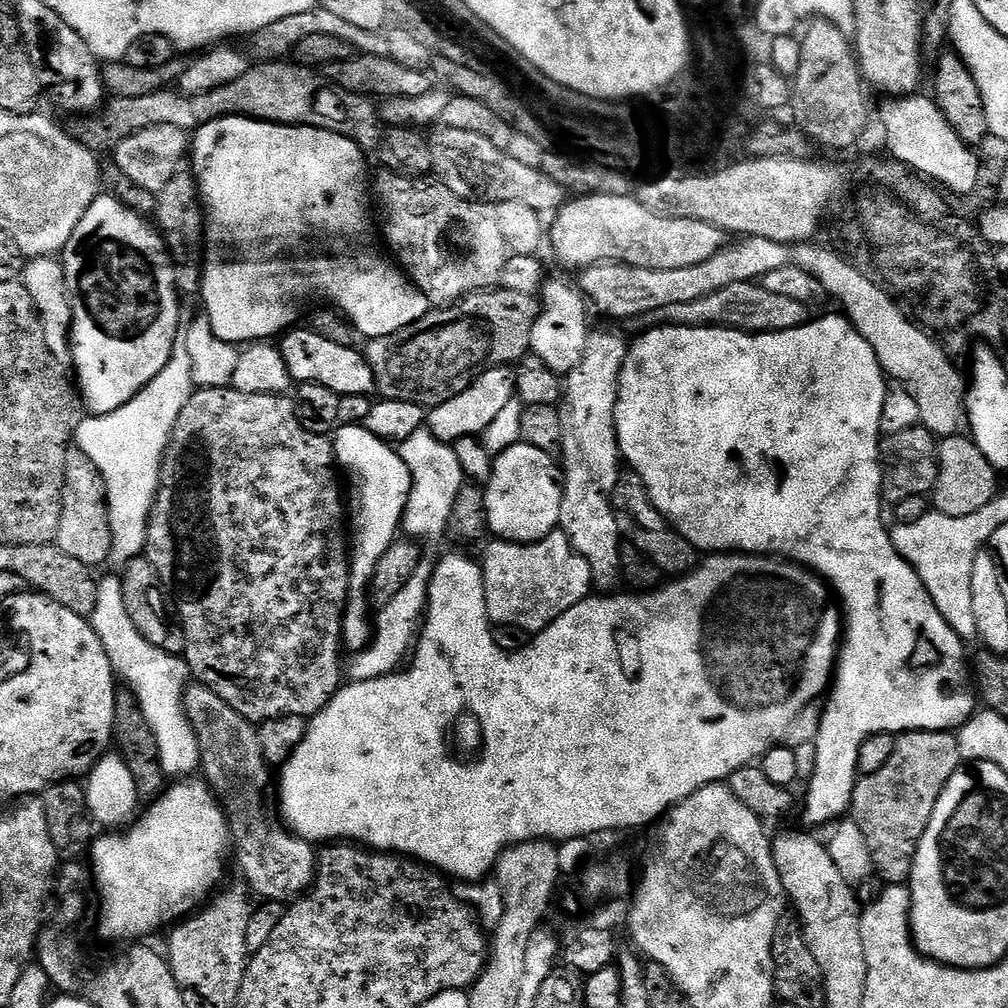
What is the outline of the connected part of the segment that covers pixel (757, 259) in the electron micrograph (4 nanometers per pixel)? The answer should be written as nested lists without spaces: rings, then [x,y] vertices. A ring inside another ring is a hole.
[[[750,236],[732,243],[721,248],[718,254],[706,258],[706,262],[698,262],[698,266],[682,266],[678,270],[650,270],[615,262],[592,264],[579,273],[578,287],[595,311],[597,308],[602,315],[613,316],[616,320],[632,320],[635,316],[636,319],[643,318],[654,310],[662,310],[662,306],[675,306],[681,302],[694,302],[698,298],[706,298],[706,294],[714,294],[718,290],[724,289],[725,286],[734,286],[734,282],[759,281],[766,274],[770,274],[770,270],[778,270],[782,266],[793,264],[814,274],[823,291],[829,292],[844,307],[841,308],[843,315],[847,316],[852,327],[858,330],[858,334],[862,334],[862,338],[866,338],[866,342],[870,342],[880,367],[895,383],[903,384],[904,389],[910,394],[910,398],[914,398],[914,402],[918,402],[918,414],[922,427],[930,430],[932,435],[937,438],[955,436],[961,431],[966,420],[966,380],[964,382],[960,377],[959,370],[952,365],[955,363],[941,350],[935,339],[918,326],[914,326],[914,322],[910,322],[906,318],[904,311],[899,308],[892,297],[886,294],[886,290],[874,286],[874,282],[870,282],[870,278],[863,276],[855,264],[845,259],[839,251],[836,253],[832,248],[823,248],[822,245],[816,244],[817,242],[790,245]]]

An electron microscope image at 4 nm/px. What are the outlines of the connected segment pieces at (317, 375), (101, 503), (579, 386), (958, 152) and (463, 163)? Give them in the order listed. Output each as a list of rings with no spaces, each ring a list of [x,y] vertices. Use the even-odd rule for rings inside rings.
[[[293,327],[279,337],[278,347],[282,358],[286,362],[286,370],[297,385],[321,384],[337,394],[362,394],[372,396],[376,392],[376,379],[370,370],[367,355],[363,351],[337,346],[326,338],[318,338],[307,327]]]
[[[70,450],[66,454],[66,474],[62,486],[62,518],[58,522],[58,534],[54,543],[62,550],[62,554],[70,554],[70,558],[75,558],[93,570],[99,569],[99,564],[107,565],[112,559],[112,531],[104,479],[98,466],[94,466],[94,462],[90,462],[90,458],[86,458],[86,454],[79,450]]]
[[[593,331],[588,338],[588,349],[582,354],[582,360],[578,366],[574,366],[562,384],[562,399],[558,405],[560,417],[562,418],[562,471],[564,473],[564,501],[562,502],[562,514],[560,515],[560,528],[570,538],[570,542],[574,546],[574,550],[582,558],[586,558],[586,562],[592,571],[592,582],[597,589],[612,590],[617,583],[621,583],[620,575],[620,550],[622,547],[622,537],[618,530],[618,522],[614,522],[614,510],[612,509],[612,491],[614,486],[619,482],[622,475],[622,457],[620,455],[620,443],[616,437],[616,403],[618,402],[618,390],[620,389],[620,375],[622,374],[622,366],[628,357],[629,341],[623,340],[616,332],[596,332]]]
[[[913,94],[885,101],[880,108],[880,120],[888,135],[891,159],[902,162],[941,187],[950,188],[957,196],[967,196],[978,187],[982,175],[981,159],[946,122],[944,112],[931,95]]]
[[[436,126],[431,129],[428,145],[432,167],[439,183],[445,184],[450,190],[454,190],[454,194],[462,198],[478,200],[481,204],[493,206],[502,202],[522,202],[542,214],[555,214],[566,203],[566,191],[558,182],[554,182],[542,170],[534,170],[534,166],[526,166],[526,162],[518,162],[518,158],[510,158],[508,149],[494,146],[494,142],[490,142],[490,138],[482,138],[482,134],[469,134],[466,130]]]

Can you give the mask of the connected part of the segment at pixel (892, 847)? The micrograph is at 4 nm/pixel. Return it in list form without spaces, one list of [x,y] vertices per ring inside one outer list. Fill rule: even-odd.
[[[951,731],[905,732],[896,736],[894,754],[890,754],[882,770],[857,779],[852,791],[850,819],[858,826],[858,830],[862,830],[862,838],[866,838],[875,875],[880,875],[885,885],[907,885],[911,881],[914,858],[918,854],[922,834],[926,834],[926,826],[930,826],[934,806],[938,806],[938,798],[942,790],[946,790],[946,782],[950,782],[952,775],[961,767],[958,742]]]

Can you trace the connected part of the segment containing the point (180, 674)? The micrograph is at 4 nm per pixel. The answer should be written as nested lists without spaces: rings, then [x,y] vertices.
[[[117,575],[101,577],[94,610],[88,617],[92,629],[98,634],[102,646],[112,663],[112,671],[124,680],[136,703],[139,704],[154,738],[158,742],[160,765],[168,778],[188,778],[200,768],[200,743],[188,716],[184,713],[184,693],[190,684],[187,664],[180,656],[171,656],[146,642],[138,630],[134,630],[125,600],[122,598],[121,582]]]

